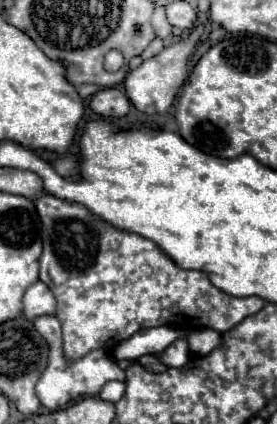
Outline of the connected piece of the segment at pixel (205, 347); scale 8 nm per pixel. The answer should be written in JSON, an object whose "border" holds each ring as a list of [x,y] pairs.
{"border":[[[196,329],[188,333],[188,347],[196,355],[208,355],[220,343],[220,333],[210,329]]]}

